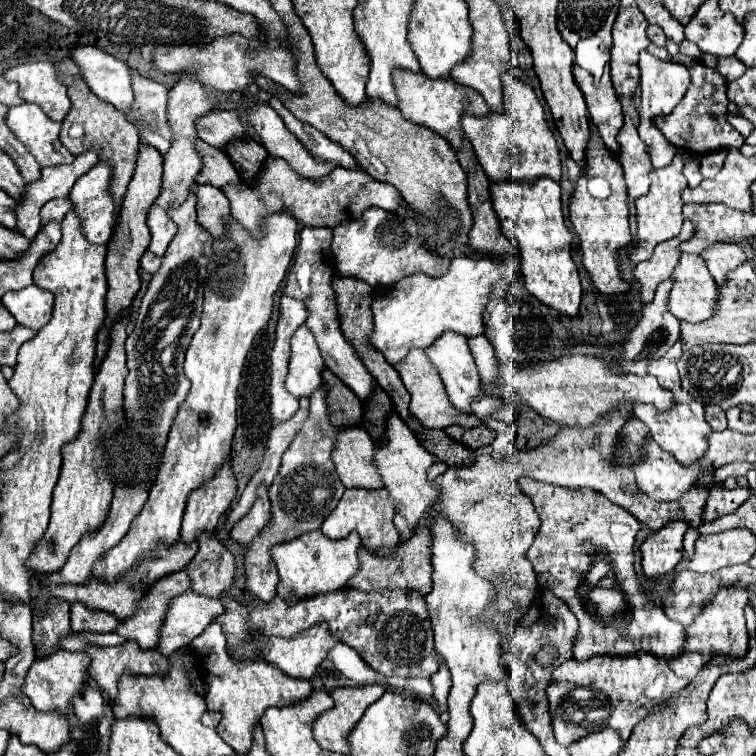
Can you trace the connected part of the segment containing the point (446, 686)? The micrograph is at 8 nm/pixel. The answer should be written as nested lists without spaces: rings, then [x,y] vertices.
[[[441,661],[439,671],[431,677],[431,685],[433,685],[433,697],[437,699],[437,703],[443,711],[447,707],[447,695],[449,695],[449,689],[451,689],[451,675],[449,675],[443,661]]]

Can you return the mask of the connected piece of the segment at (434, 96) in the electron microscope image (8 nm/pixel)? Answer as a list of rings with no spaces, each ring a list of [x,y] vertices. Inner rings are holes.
[[[395,69],[393,71],[393,85],[395,85],[395,93],[399,97],[399,111],[403,113],[403,117],[417,123],[417,125],[425,125],[425,127],[433,129],[435,133],[445,137],[455,149],[459,149],[461,141],[463,141],[461,115],[469,113],[469,115],[481,117],[481,115],[489,113],[487,103],[481,99],[481,95],[475,89],[461,87],[451,77],[449,79],[429,79],[429,77],[425,77],[425,73]],[[465,97],[469,99],[469,105],[461,103],[461,99],[465,99]]]

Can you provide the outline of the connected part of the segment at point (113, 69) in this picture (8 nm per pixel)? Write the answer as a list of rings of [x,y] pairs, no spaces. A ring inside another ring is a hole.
[[[93,45],[71,47],[71,59],[79,67],[87,87],[115,109],[127,113],[133,103],[129,67]]]

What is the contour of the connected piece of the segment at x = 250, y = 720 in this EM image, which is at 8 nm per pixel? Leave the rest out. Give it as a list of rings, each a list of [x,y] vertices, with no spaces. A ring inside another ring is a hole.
[[[215,621],[189,645],[189,651],[191,655],[195,655],[197,667],[201,667],[201,677],[207,683],[207,709],[219,711],[223,715],[221,723],[217,725],[217,733],[221,735],[221,739],[225,739],[227,745],[243,755],[245,751],[249,751],[251,731],[259,723],[267,707],[289,705],[293,701],[309,697],[309,693],[313,691],[307,679],[293,679],[289,675],[283,675],[279,667],[273,667],[273,663],[267,663],[265,659],[231,659],[227,655],[225,633]]]

